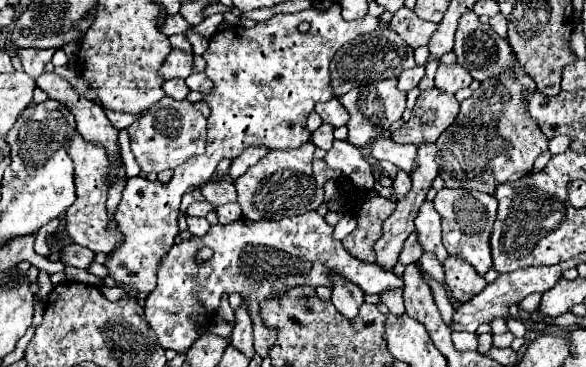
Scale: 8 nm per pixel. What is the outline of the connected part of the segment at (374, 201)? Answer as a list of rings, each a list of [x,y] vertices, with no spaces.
[[[348,190],[346,192],[348,208],[346,212],[354,214],[358,220],[358,228],[350,232],[342,244],[344,248],[362,262],[374,262],[376,252],[374,244],[382,236],[382,222],[394,212],[394,202],[382,198],[380,194]]]

